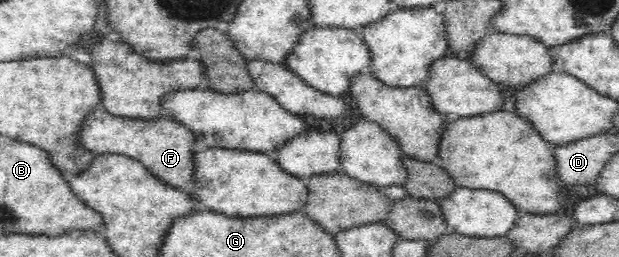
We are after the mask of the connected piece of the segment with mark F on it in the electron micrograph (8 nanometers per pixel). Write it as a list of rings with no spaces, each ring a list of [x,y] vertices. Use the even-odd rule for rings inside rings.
[[[99,104],[79,124],[75,142],[94,155],[109,153],[134,158],[165,184],[175,188],[187,186],[191,190],[194,134],[184,124],[165,115],[155,119],[115,117]]]

